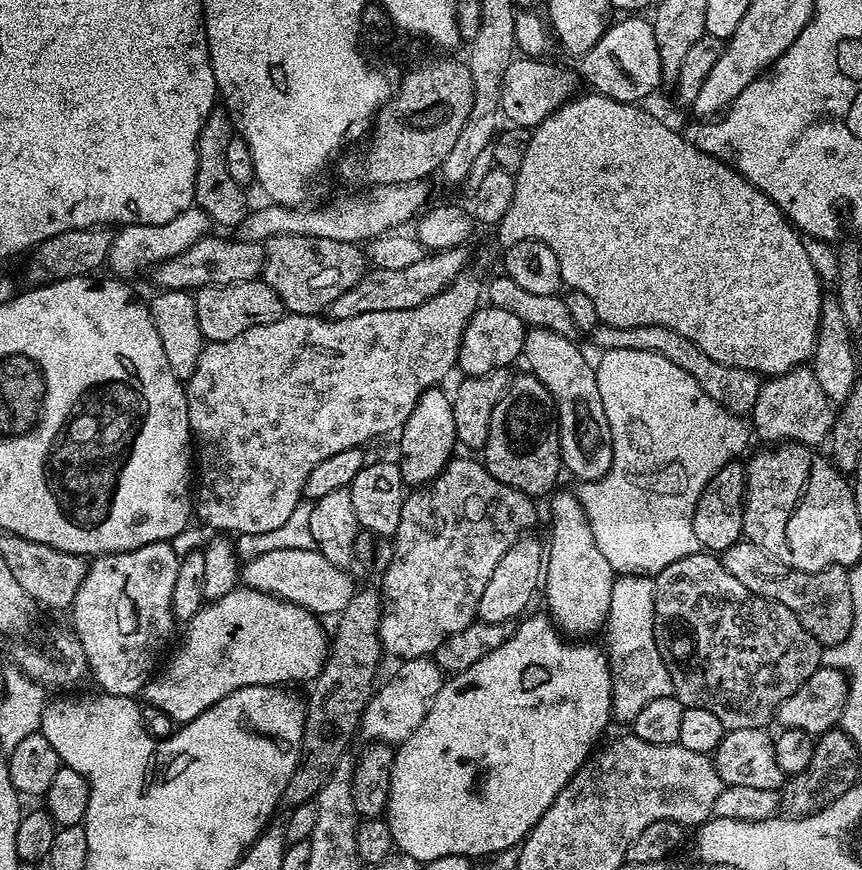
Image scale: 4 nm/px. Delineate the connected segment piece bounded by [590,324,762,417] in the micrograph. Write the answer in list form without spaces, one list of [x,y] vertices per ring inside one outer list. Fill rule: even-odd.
[[[600,324],[590,334],[590,339],[598,346],[597,349],[609,352],[610,350],[646,350],[654,354],[662,354],[662,358],[670,358],[674,366],[686,370],[718,406],[722,406],[727,412],[733,412],[738,417],[751,413],[752,408],[758,402],[760,393],[761,377],[750,370],[742,370],[738,366],[726,366],[722,362],[714,362],[706,350],[698,350],[690,338],[682,338],[678,330],[670,330],[666,326],[630,326],[619,328]]]

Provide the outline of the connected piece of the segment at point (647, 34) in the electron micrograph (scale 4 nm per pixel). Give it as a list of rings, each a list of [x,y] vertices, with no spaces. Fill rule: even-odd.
[[[628,14],[615,22],[609,23],[608,29],[598,38],[598,42],[586,53],[579,57],[580,72],[584,75],[584,80],[589,85],[591,91],[599,92],[601,96],[617,100],[623,104],[640,104],[644,99],[662,84],[664,75],[662,74],[662,58],[658,58],[658,42],[654,42],[654,30],[651,19],[640,14]]]

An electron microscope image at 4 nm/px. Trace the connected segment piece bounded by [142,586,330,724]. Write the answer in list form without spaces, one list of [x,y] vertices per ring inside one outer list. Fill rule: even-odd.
[[[238,586],[226,596],[209,601],[198,614],[185,625],[186,632],[182,646],[162,673],[153,675],[144,685],[142,693],[149,707],[162,710],[175,723],[185,724],[209,709],[226,694],[250,685],[268,687],[284,686],[286,682],[311,683],[323,670],[328,657],[330,638],[324,630],[323,621],[304,607],[278,599],[247,586]]]

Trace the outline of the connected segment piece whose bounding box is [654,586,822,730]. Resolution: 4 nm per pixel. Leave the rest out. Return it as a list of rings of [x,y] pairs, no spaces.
[[[736,586],[738,598],[742,602],[738,622],[730,628],[730,648],[722,654],[722,666],[710,670],[718,680],[712,686],[706,682],[708,674],[700,678],[700,672],[708,668],[704,664],[704,652],[700,648],[708,648],[708,652],[716,652],[716,644],[712,640],[696,640],[696,636],[704,636],[704,620],[696,620],[700,624],[700,632],[684,620],[684,616],[676,616],[676,612],[660,612],[664,604],[660,604],[660,596],[668,596],[668,592],[654,594],[654,630],[658,650],[662,654],[662,662],[666,662],[666,670],[670,670],[672,689],[675,696],[684,703],[685,708],[705,708],[710,714],[718,717],[725,729],[763,728],[773,723],[776,712],[818,670],[822,665],[820,654],[822,645],[812,637],[810,630],[802,626],[802,622],[786,606],[775,604],[773,600],[754,594],[748,598],[742,586]]]

